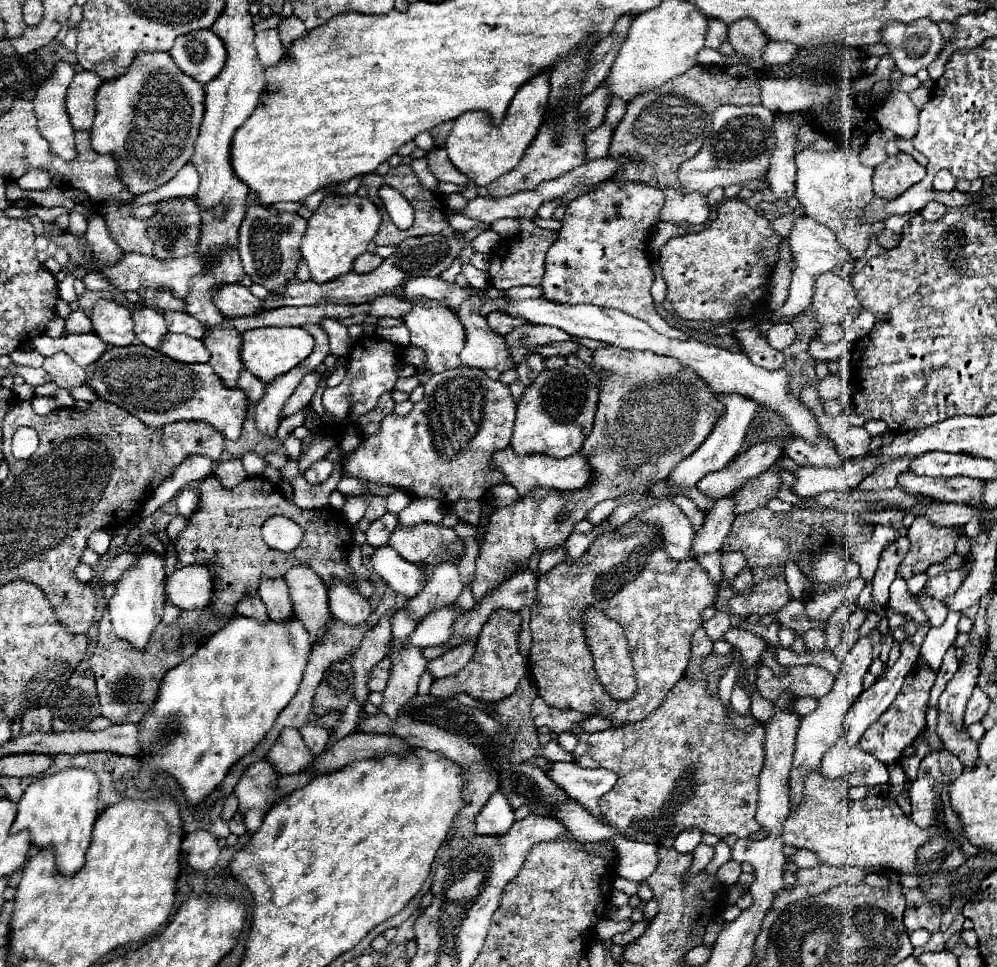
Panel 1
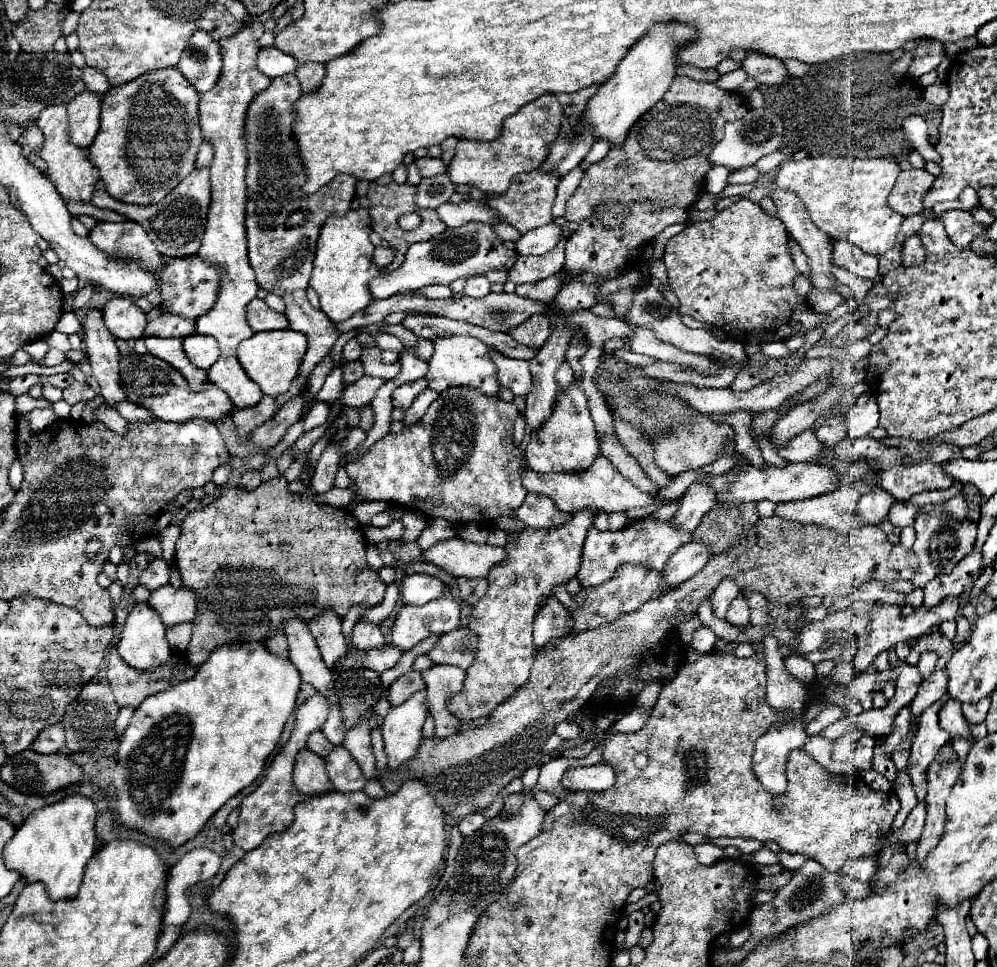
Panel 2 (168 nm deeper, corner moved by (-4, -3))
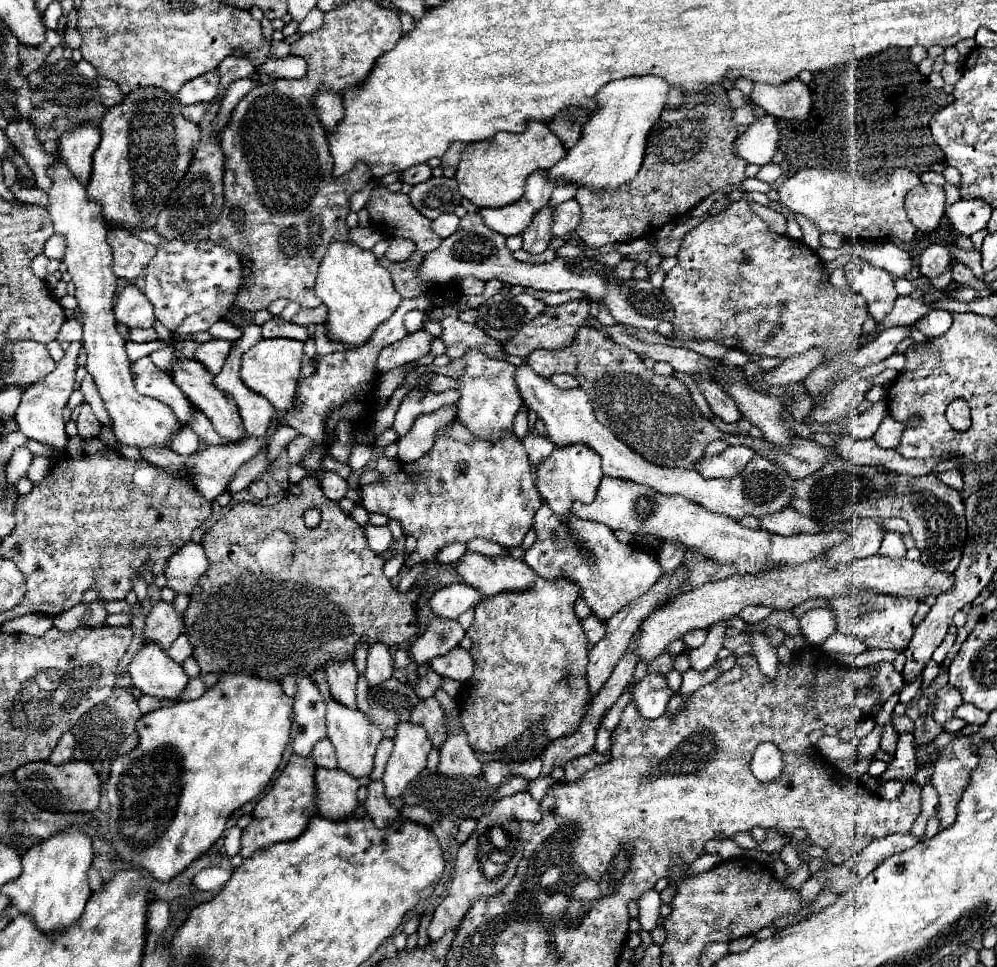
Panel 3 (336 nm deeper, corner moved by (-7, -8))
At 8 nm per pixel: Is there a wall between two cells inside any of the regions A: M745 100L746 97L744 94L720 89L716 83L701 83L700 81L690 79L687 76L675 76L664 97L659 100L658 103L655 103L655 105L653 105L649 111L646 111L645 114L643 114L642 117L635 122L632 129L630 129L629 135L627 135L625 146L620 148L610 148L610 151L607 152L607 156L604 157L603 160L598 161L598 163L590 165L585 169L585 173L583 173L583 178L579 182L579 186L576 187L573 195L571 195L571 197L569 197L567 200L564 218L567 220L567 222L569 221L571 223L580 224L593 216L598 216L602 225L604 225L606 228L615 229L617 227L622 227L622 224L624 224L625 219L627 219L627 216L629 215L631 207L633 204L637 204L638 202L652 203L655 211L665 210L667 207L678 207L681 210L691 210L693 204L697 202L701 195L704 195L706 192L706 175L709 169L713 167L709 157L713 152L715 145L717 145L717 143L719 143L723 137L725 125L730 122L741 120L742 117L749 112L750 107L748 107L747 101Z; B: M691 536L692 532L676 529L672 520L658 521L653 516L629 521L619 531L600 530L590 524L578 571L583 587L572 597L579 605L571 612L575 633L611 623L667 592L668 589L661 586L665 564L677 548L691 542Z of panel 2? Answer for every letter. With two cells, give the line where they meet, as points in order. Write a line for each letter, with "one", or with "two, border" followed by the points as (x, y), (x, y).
A: one
B: two, border (661, 572), (628, 563), (621, 565), (607, 581), (594, 586), (583, 586)

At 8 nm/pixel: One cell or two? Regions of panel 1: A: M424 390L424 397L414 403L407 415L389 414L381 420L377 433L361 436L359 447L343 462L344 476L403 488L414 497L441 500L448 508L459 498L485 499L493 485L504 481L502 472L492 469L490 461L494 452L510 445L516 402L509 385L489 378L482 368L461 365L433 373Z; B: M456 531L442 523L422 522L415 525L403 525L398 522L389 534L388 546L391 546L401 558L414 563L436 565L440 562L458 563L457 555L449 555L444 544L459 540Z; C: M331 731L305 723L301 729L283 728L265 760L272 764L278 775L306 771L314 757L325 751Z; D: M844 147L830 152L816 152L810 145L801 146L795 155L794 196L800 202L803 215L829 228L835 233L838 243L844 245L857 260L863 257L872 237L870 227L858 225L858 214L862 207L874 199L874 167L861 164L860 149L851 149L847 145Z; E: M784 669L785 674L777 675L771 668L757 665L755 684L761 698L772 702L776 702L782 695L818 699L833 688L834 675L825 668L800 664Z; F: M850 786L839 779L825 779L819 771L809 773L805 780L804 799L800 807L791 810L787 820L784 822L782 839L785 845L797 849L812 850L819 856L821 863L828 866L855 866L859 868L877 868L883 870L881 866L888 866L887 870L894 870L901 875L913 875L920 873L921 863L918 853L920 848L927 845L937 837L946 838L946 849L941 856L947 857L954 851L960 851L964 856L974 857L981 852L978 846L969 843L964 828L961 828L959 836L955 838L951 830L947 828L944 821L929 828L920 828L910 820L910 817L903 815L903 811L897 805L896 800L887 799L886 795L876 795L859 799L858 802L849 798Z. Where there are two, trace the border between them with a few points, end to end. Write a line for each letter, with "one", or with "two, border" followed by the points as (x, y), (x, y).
A: one
B: one
C: two, border (300, 729), (299, 733), (302, 740), (314, 756)
D: one
E: one
F: one

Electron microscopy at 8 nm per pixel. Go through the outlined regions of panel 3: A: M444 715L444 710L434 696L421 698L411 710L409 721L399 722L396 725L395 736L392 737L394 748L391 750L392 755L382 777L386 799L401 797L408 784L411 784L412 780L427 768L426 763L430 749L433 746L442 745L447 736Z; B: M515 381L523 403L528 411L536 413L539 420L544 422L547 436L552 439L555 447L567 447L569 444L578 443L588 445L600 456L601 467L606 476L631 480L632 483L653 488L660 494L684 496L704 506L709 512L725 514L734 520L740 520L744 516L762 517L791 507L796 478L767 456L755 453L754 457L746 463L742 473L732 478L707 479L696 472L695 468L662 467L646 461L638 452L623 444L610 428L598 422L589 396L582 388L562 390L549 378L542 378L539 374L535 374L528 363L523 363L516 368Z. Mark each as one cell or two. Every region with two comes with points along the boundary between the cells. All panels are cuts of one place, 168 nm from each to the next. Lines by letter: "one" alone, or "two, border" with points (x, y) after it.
A: two, border (409, 721), (420, 723), (433, 745)
B: one

